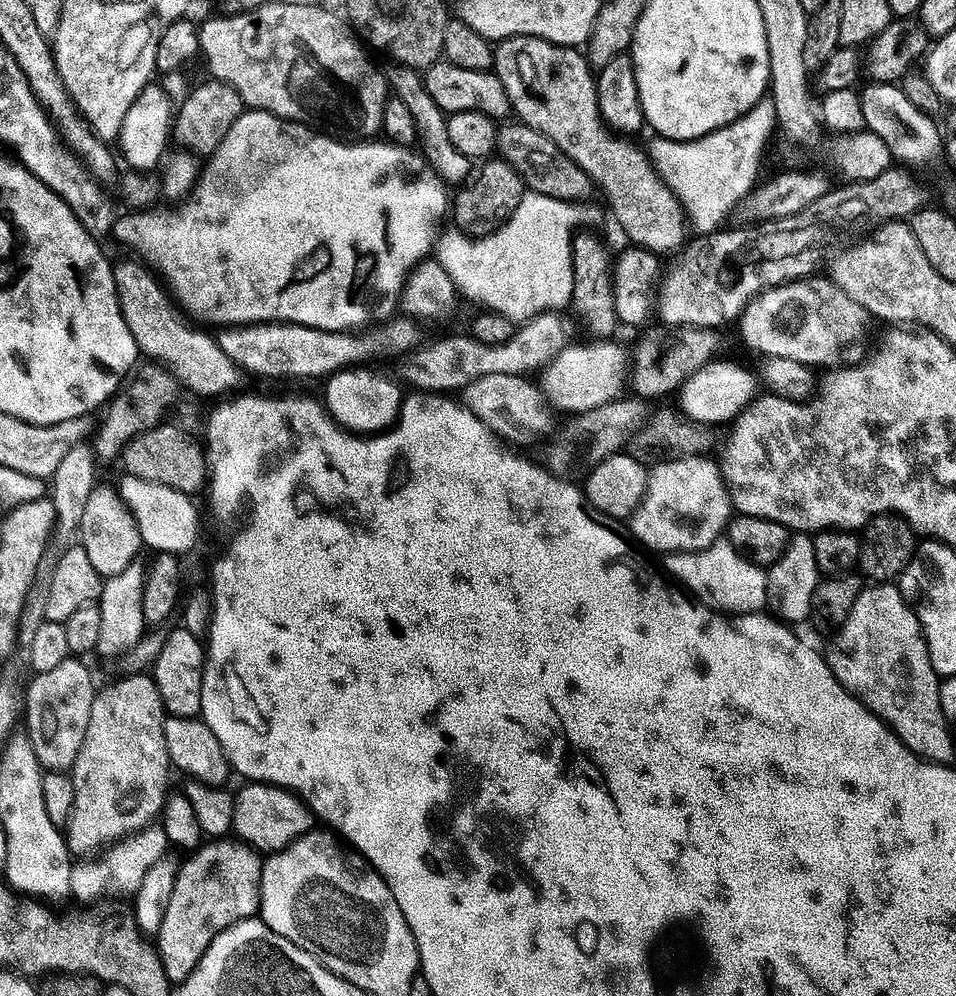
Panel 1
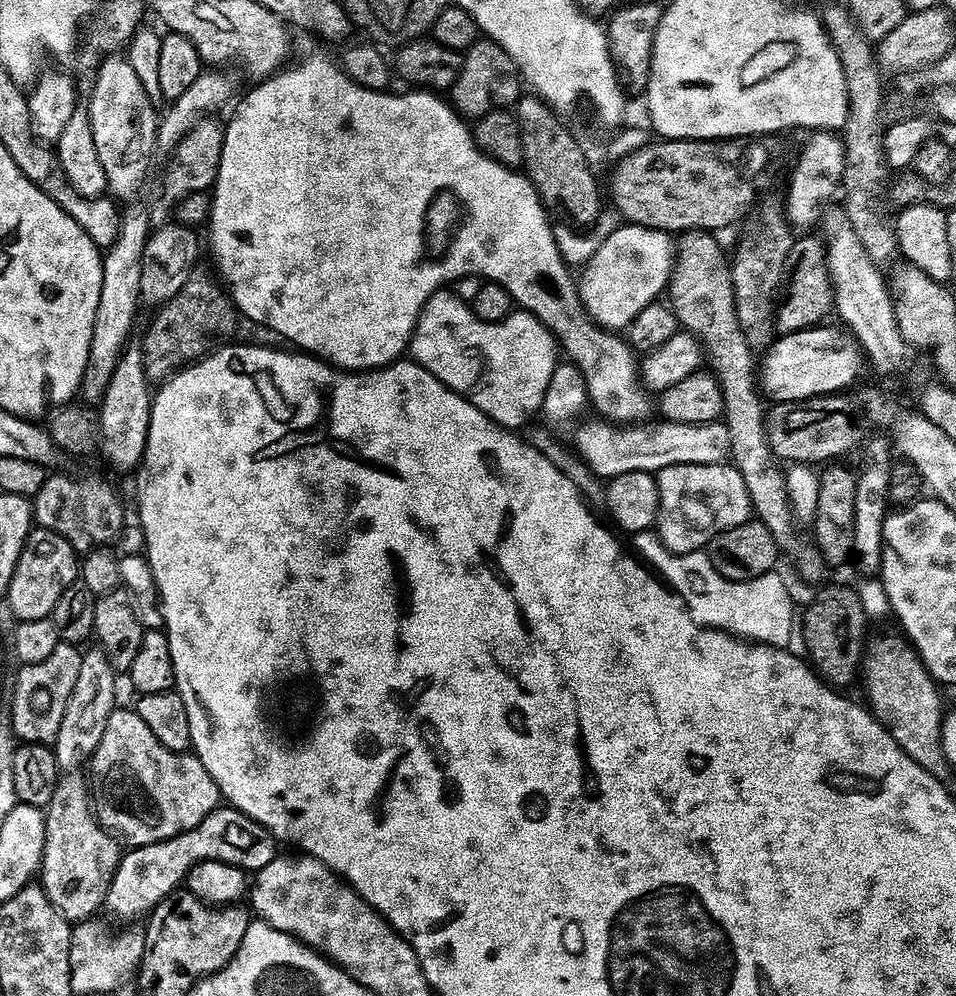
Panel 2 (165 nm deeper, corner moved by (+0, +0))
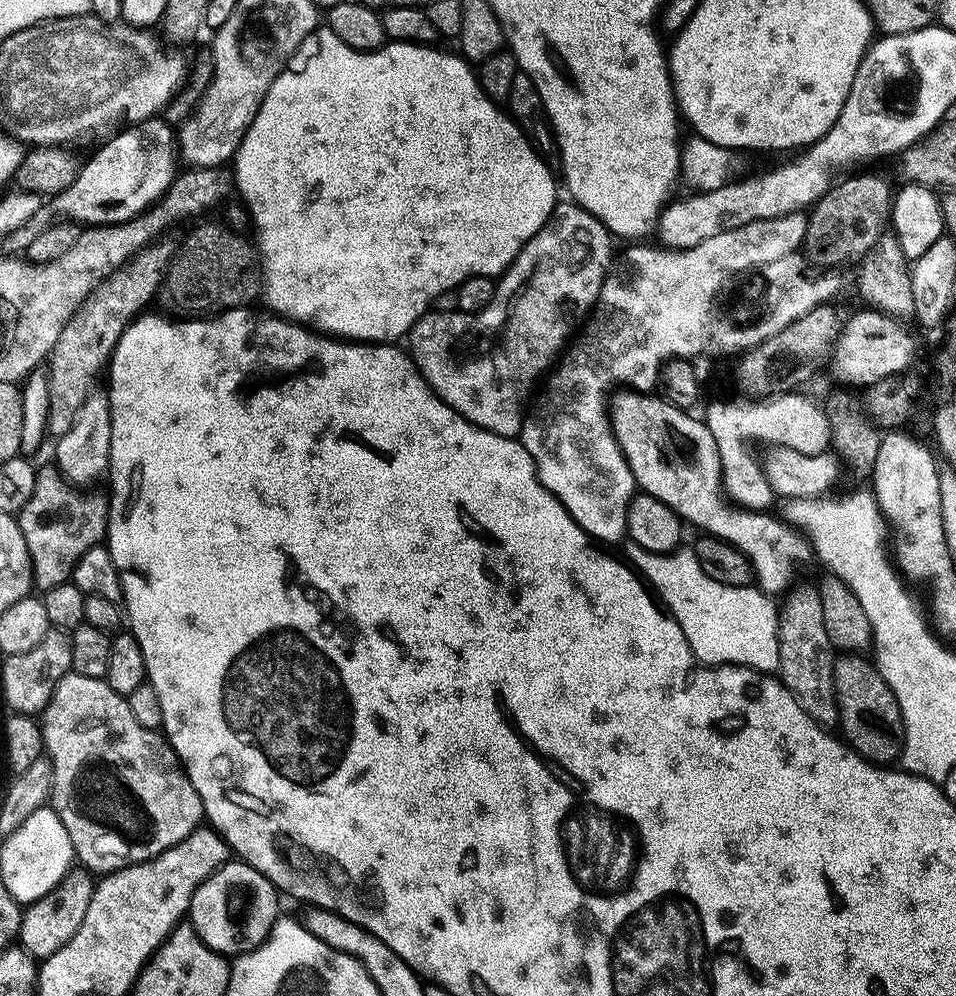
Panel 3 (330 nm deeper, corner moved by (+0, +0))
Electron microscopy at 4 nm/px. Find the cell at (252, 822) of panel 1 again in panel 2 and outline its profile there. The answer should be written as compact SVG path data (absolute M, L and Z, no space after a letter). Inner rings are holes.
M228 806L211 812L198 827L166 843L154 843L127 851L120 861L114 882L105 900L107 911L132 922L149 915L166 897L171 896L186 881L190 870L202 861L222 861L246 874L261 872L278 858L275 837L248 815Z

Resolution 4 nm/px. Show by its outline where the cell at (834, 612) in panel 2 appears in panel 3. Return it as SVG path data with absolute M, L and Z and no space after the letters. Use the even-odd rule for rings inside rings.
M844 654L837 659L834 670L834 682L836 683L836 701L840 707L839 727L844 728L843 735L847 743L855 748L866 760L881 766L892 766L901 759L902 745L904 743L904 719L902 710L898 706L898 698L894 698L894 690L882 678L882 674L876 668L871 659L860 654Z

